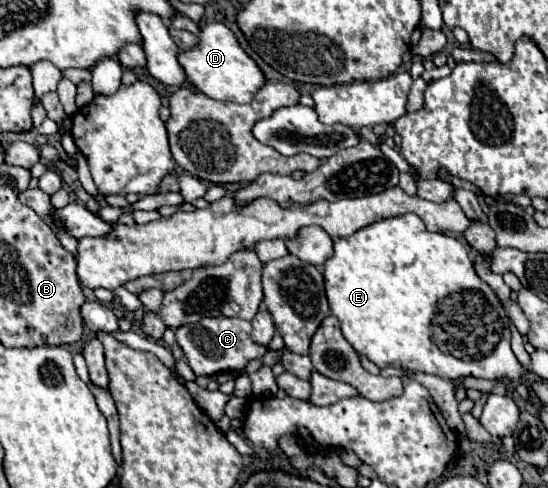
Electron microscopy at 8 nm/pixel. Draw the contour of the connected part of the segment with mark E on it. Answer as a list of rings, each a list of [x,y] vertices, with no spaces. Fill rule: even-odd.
[[[399,215],[399,217],[389,217],[389,219],[381,219],[375,221],[359,231],[355,231],[349,237],[337,239],[335,241],[335,253],[333,257],[329,257],[325,261],[325,293],[329,299],[329,307],[331,313],[339,319],[341,331],[345,335],[345,339],[355,347],[357,353],[361,353],[363,357],[367,357],[369,361],[373,361],[379,369],[383,367],[401,367],[407,371],[419,371],[419,373],[429,373],[429,375],[439,375],[445,379],[461,379],[461,377],[481,377],[481,379],[511,379],[511,381],[519,381],[521,377],[527,375],[527,369],[517,361],[517,357],[511,351],[511,331],[509,331],[509,317],[501,305],[501,301],[497,299],[497,295],[493,293],[493,289],[479,279],[479,275],[473,269],[473,263],[465,251],[465,247],[445,235],[445,233],[431,233],[423,227],[423,221],[413,215]]]

